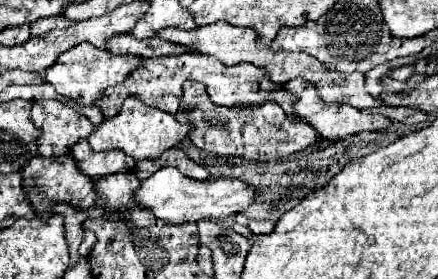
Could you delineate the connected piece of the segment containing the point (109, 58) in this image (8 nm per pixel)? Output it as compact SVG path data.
M79 44L69 48L69 52L63 52L57 62L47 68L45 72L45 80L49 80L49 84L53 84L53 88L57 90L57 94L81 104L81 106L91 106L105 88L125 80L125 76L129 72L133 72L133 68L137 68L137 64L141 64L143 58L139 56L115 56L103 48L95 48L93 44Z

